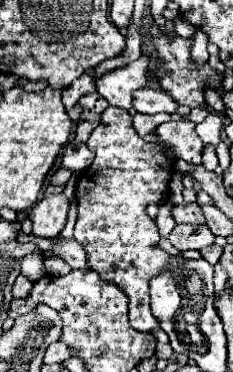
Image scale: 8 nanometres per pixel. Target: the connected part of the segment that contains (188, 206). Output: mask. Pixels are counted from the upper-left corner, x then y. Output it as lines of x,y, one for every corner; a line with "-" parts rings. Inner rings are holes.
180,203
172,207
172,217
176,223
204,223
202,211
198,209
198,203

